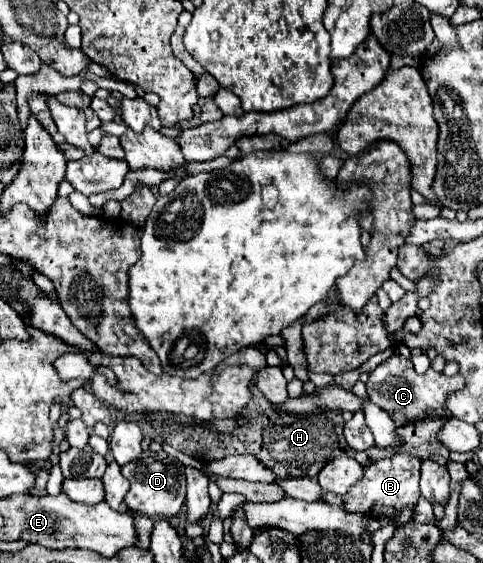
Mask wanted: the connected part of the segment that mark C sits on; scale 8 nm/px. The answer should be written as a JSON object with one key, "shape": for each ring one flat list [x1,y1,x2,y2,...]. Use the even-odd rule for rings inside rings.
{"shape":[[398,354,384,360,382,364,378,364,376,370,370,372,370,378,366,382,368,398,374,404,378,404,382,410,386,410,396,424,408,424,408,422,426,420,430,410,446,408,448,396,462,390,464,386,466,386,466,380,462,378,462,374,444,376,442,372,436,372,432,368,428,372,424,372,424,374,416,374,412,362,398,356]]}

